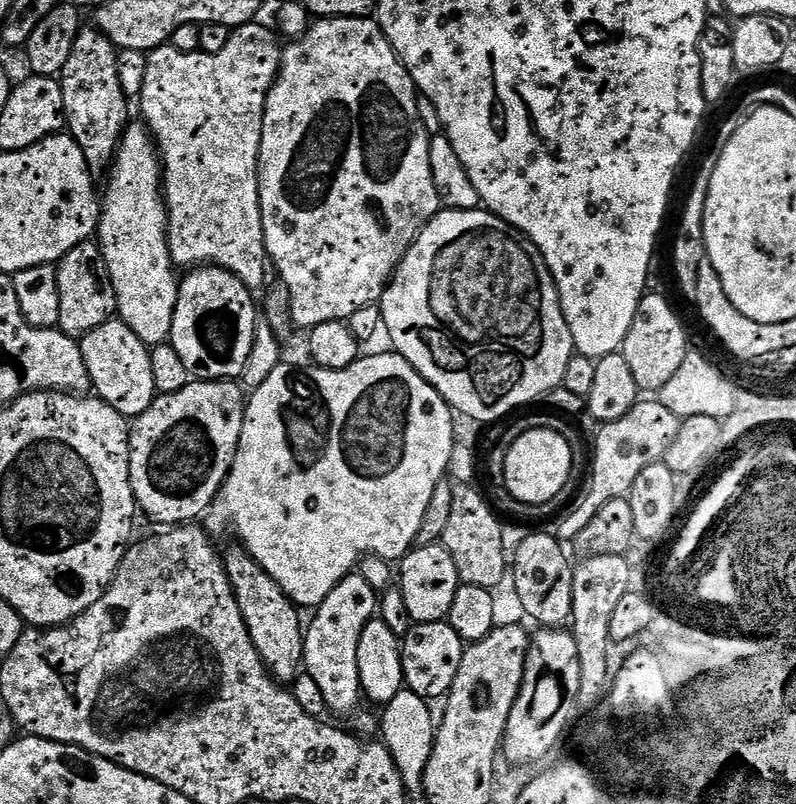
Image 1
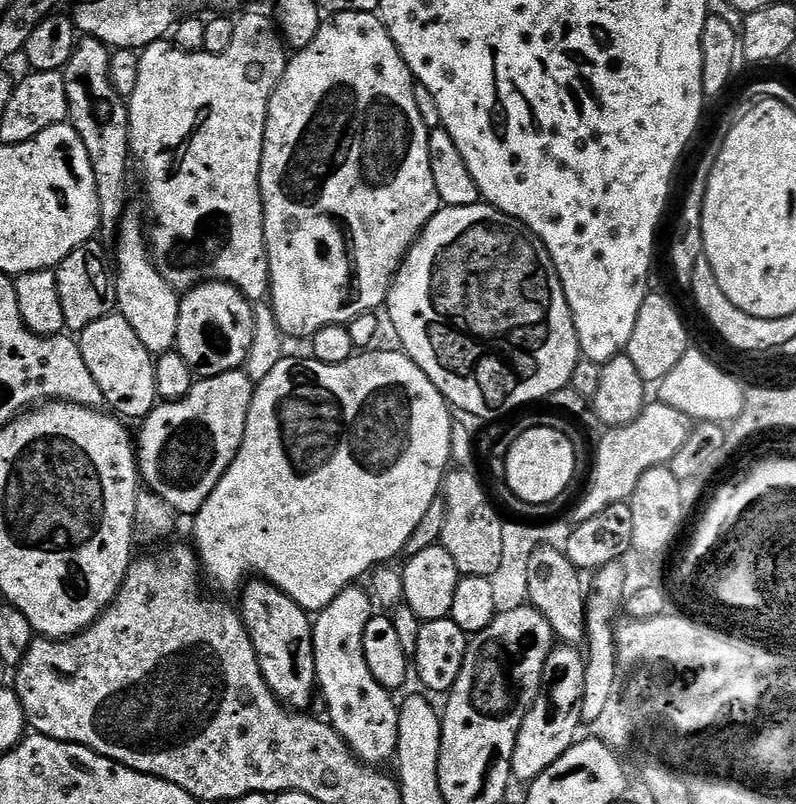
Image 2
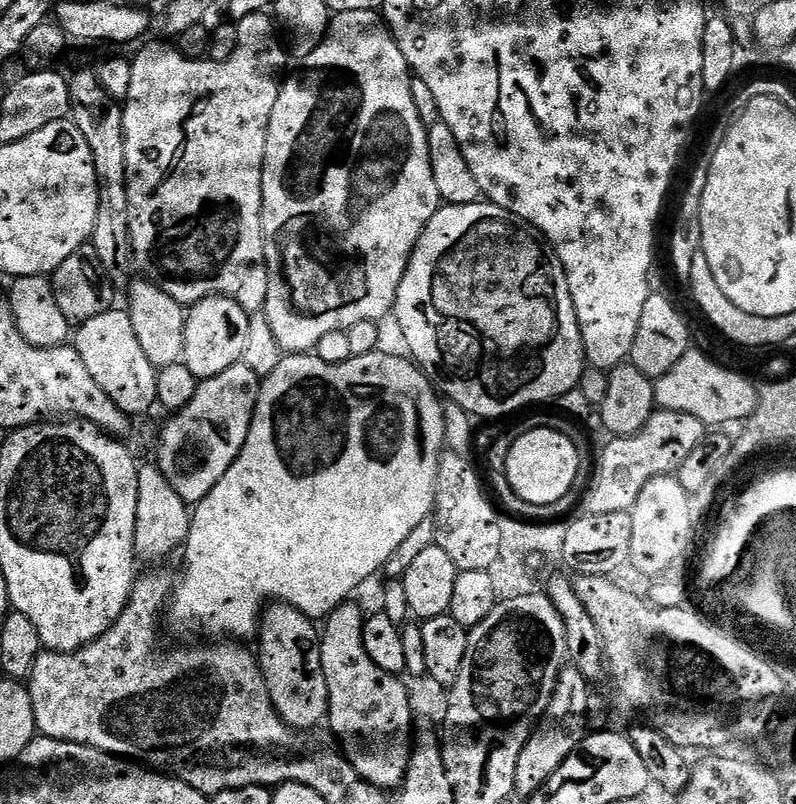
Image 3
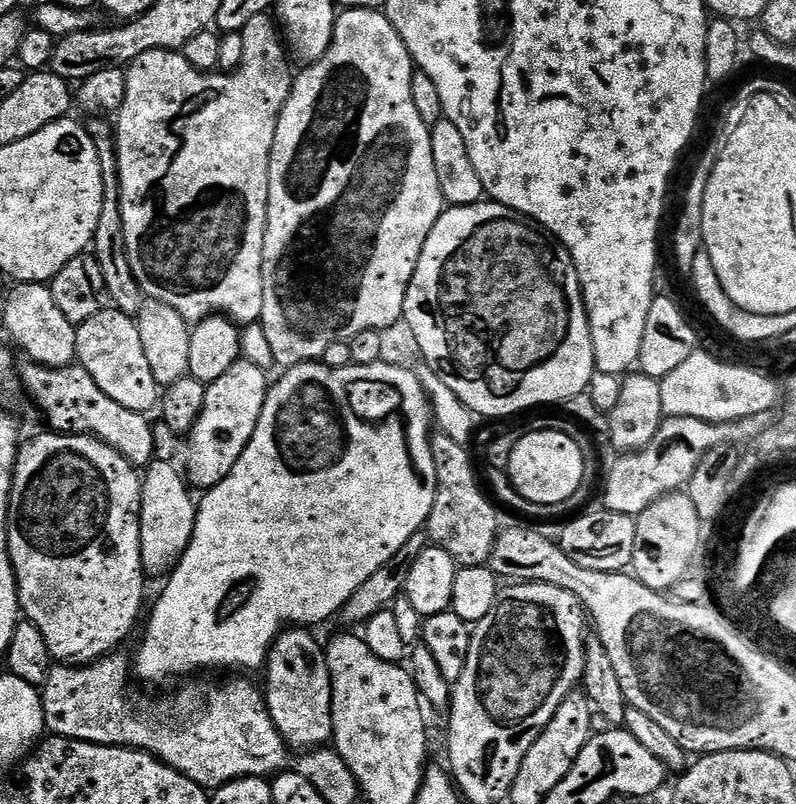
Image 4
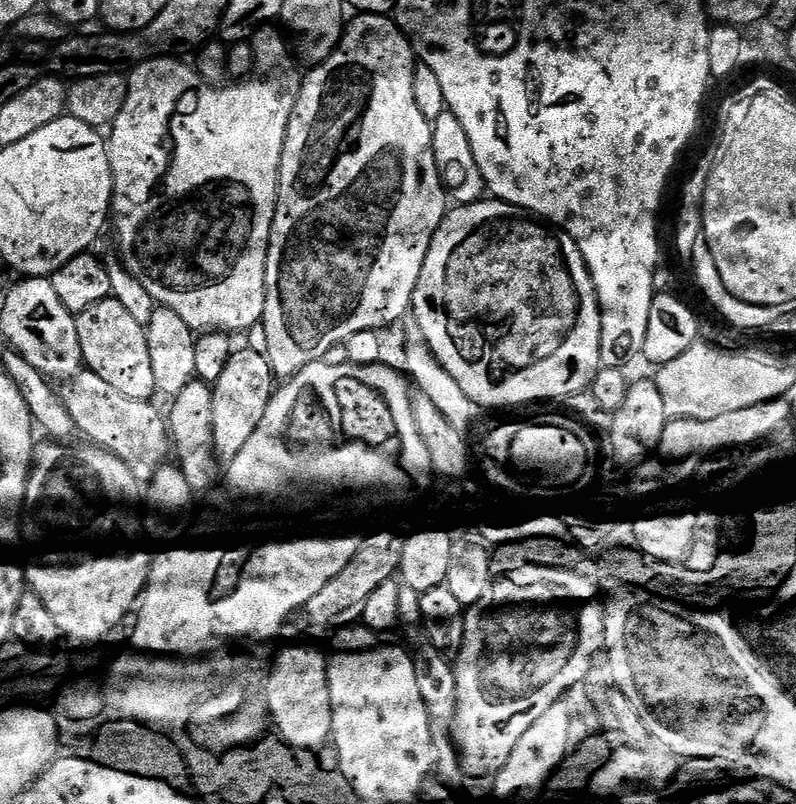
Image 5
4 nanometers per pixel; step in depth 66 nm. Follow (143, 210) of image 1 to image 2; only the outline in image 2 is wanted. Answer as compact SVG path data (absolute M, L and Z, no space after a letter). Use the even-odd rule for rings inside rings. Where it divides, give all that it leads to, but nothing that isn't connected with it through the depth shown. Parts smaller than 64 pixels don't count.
M132 214L120 221L118 239L115 241L116 264L114 260L114 279L116 282L116 307L119 315L134 326L134 334L142 338L142 346L153 354L173 351L178 334L178 310L180 296L170 287L166 278L156 269L152 253L148 247L146 224Z

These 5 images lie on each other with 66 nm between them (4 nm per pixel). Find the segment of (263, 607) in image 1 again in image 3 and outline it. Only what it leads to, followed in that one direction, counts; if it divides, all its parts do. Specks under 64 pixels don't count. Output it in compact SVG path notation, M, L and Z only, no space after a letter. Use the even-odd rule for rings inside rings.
M276 602L261 615L258 629L258 659L266 690L277 714L291 728L297 730L319 729L328 715L328 687L326 674L322 670L320 649L321 629L317 625L315 628L312 624L315 623L305 612Z

